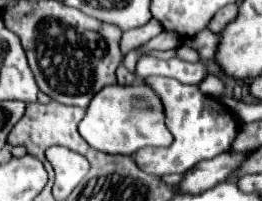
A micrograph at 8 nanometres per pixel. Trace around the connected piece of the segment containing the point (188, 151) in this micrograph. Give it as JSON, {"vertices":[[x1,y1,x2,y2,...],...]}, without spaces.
{"vertices":[[149,77,145,79,155,93,159,93,163,105,165,105,165,115,167,115,167,127,173,133,173,143,169,147,143,147,139,153,135,153,137,165,157,177,171,175,171,173,187,173,193,169,199,161,211,159,227,149,231,149,239,121,231,113,227,105,223,105,219,99,205,95,199,91,197,85,183,85,177,79,167,79,167,77]]}

